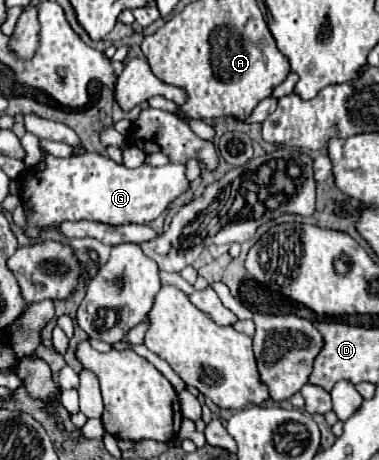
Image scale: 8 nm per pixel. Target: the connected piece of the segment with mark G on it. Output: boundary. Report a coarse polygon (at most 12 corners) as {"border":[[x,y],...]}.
{"border":[[86,153],[24,173],[28,237],[60,221],[150,223],[186,165]]}

